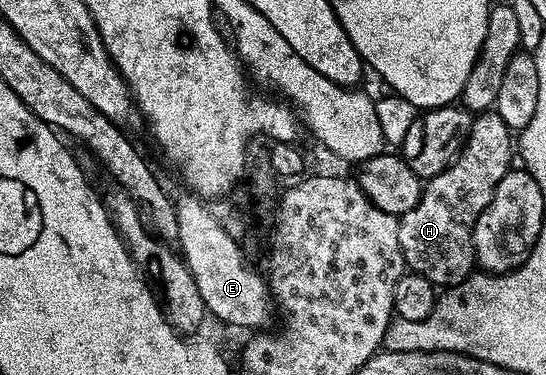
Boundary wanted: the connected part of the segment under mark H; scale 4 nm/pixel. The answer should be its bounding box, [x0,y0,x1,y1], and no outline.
[398,110,516,286]

